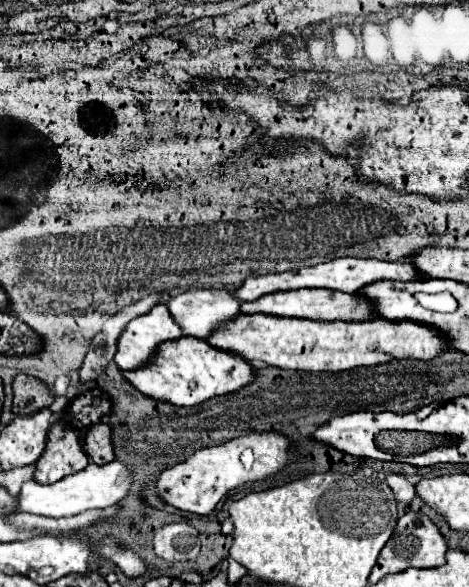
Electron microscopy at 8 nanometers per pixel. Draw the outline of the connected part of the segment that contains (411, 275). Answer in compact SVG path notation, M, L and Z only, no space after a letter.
M337 258L327 264L317 264L313 268L301 268L295 272L281 272L281 274L267 274L259 278L247 278L241 288L237 288L233 294L241 300L257 300L271 292L281 290L297 290L297 288L329 288L339 292L357 292L359 288L365 288L373 282L381 280L399 280L399 282L417 282L427 280L419 270L413 270L413 262L385 262L385 260L373 260L373 258Z

